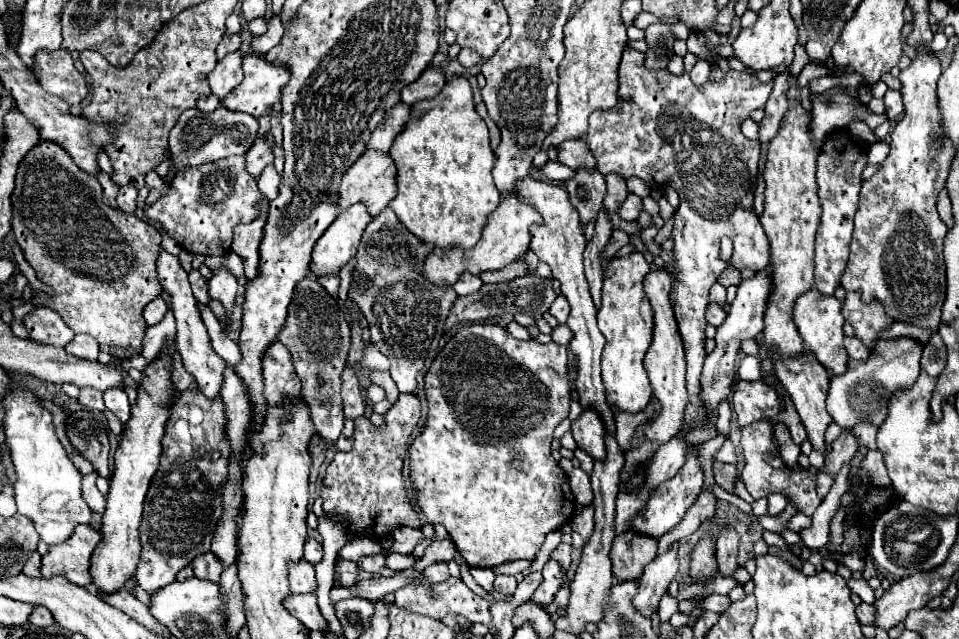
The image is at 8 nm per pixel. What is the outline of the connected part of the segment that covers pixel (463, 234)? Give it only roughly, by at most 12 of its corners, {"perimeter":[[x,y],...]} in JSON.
{"perimeter":[[469,82],[395,138],[403,226],[473,248],[501,196]]}

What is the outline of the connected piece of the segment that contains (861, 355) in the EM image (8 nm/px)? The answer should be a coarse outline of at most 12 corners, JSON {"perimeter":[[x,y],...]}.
{"perimeter":[[845,336],[849,358],[867,360],[871,352],[857,336]]}

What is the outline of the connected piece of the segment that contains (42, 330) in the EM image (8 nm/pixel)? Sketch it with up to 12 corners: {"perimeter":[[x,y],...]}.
{"perimeter":[[47,306],[25,318],[29,338],[65,346],[75,336]]}

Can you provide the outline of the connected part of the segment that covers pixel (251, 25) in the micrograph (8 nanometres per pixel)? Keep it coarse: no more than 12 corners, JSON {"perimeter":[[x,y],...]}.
{"perimeter":[[267,18],[249,20],[247,30],[253,36],[261,36],[267,32]]}

